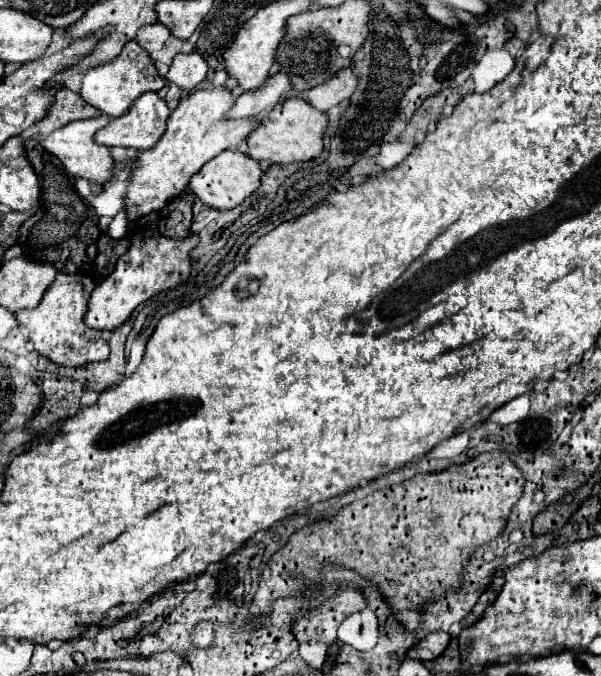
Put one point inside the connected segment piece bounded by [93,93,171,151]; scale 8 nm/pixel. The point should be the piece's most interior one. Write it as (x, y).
(141, 127)

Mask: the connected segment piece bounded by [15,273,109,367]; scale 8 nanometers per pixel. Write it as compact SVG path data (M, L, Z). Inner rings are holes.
M57 273L55 281L47 287L41 303L35 309L23 309L15 313L19 325L27 331L29 341L33 343L35 351L49 361L63 365L63 367L77 367L91 361L105 361L109 357L109 345L101 337L101 331L89 329L83 323L83 315L87 311L89 295L95 287L93 279Z

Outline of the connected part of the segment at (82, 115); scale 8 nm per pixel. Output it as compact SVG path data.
M61 87L59 93L55 93L55 101L51 103L51 109L47 109L47 115L35 123L41 135L49 135L51 131L77 121L77 119L91 119L99 117L99 109L87 105L79 93L73 93L67 87Z

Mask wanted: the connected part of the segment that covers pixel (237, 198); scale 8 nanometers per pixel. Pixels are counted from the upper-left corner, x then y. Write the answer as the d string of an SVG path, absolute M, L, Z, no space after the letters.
M223 151L217 157L213 157L211 161L207 161L199 173L195 173L195 177L191 177L189 181L189 189L209 207L213 209L233 209L239 203L243 203L257 187L259 187L259 179L261 179L263 171L259 167L259 163L255 163L255 159L247 157L245 153L237 153L237 151Z

